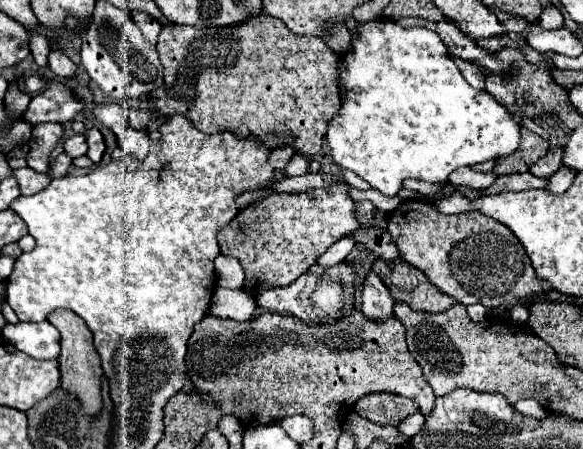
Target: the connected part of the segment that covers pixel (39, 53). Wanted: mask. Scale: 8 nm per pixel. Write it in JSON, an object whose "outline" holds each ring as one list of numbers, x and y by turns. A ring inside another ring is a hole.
{"outline":[[28,29,28,33,30,33,30,49,32,49,32,55,34,55,36,63,40,67,48,67,48,53,50,53,48,41,44,39,44,35,36,33,34,29]]}

